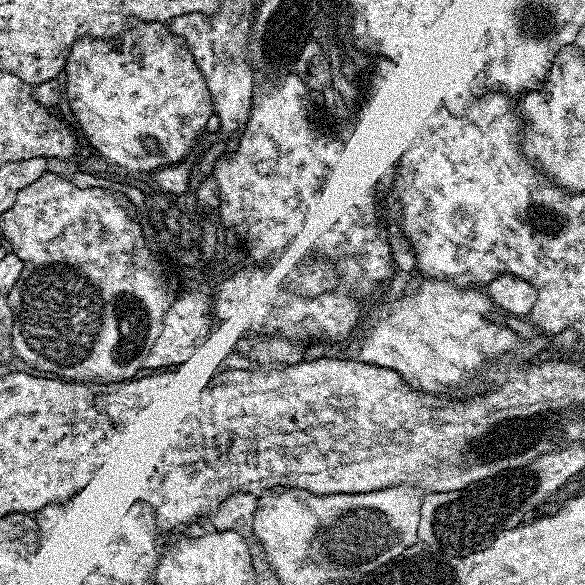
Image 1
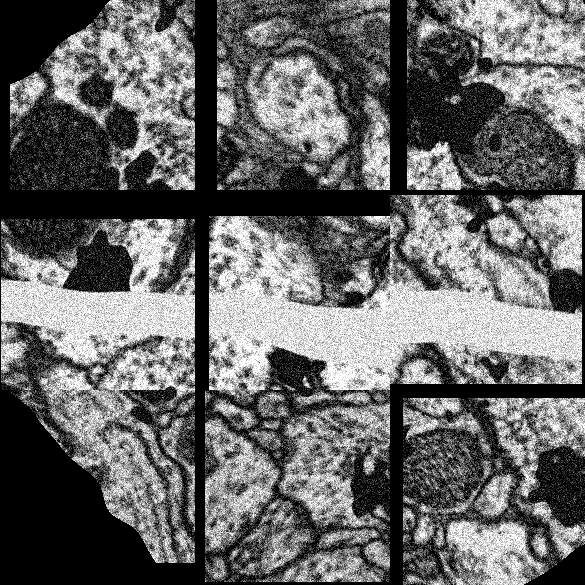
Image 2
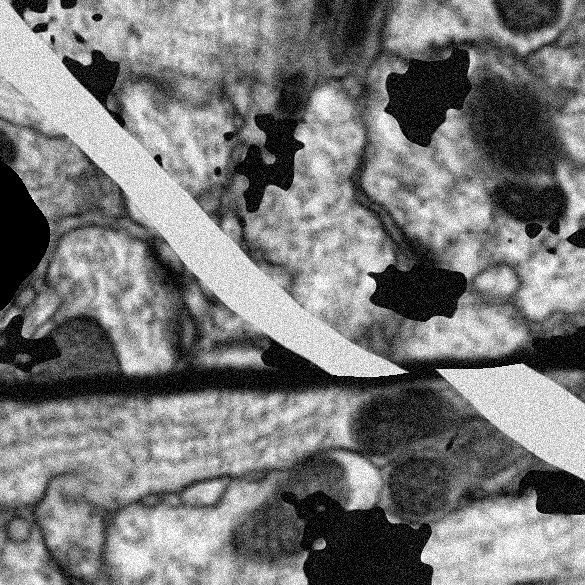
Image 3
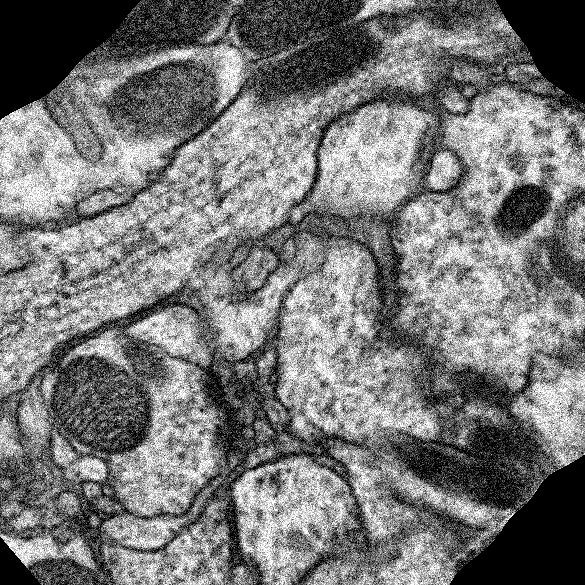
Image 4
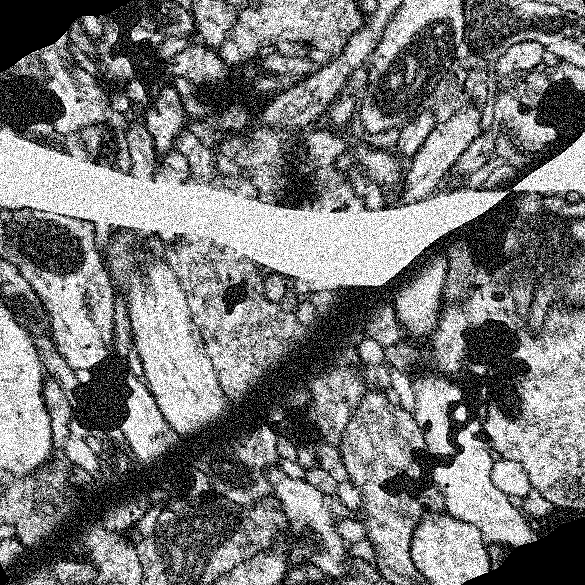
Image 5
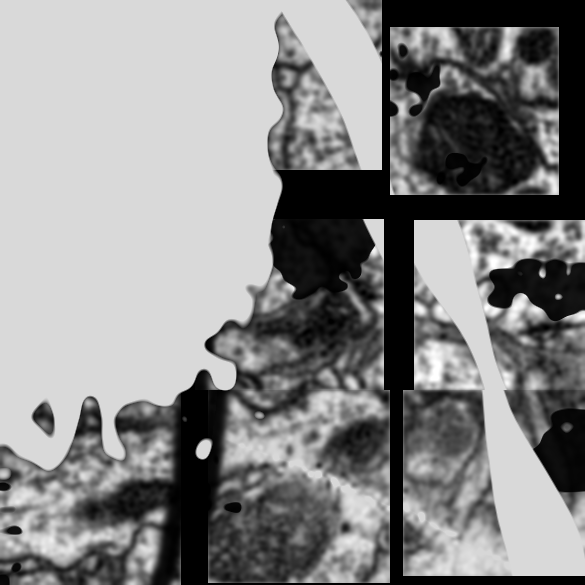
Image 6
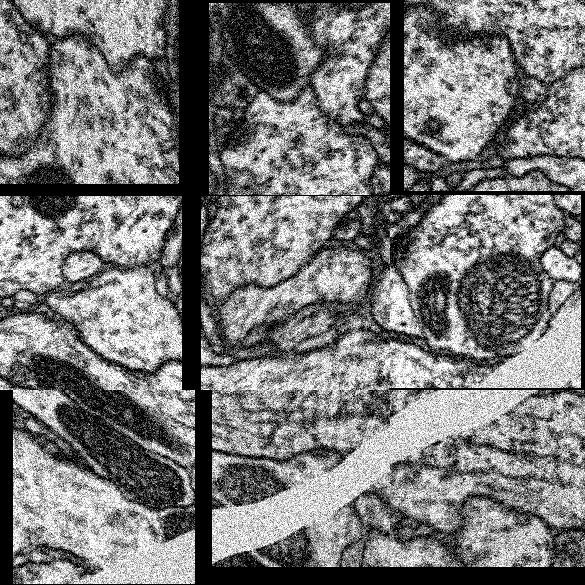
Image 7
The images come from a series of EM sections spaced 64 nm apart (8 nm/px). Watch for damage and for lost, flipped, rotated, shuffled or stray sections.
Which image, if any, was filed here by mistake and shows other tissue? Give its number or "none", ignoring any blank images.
5

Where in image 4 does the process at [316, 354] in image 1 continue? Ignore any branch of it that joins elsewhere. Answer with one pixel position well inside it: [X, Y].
[371, 155]

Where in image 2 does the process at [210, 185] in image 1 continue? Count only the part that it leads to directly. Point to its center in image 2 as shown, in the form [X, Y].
[273, 405]

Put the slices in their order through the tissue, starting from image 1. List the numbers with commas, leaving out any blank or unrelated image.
1, 7, 4, 3, 2, 6

